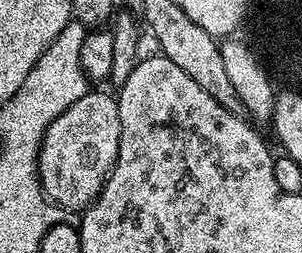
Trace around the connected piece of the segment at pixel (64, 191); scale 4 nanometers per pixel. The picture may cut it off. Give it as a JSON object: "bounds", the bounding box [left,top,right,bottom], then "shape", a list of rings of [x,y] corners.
{"bounds":[37,88,119,212],"shape":[[[101,88],[83,95],[75,104],[71,104],[60,114],[47,128],[47,132],[41,141],[41,151],[37,157],[37,171],[41,177],[41,187],[45,189],[45,195],[62,211],[77,210],[84,212],[100,195],[113,165],[117,162],[119,152],[119,108],[116,97],[111,93],[104,94]]]}

